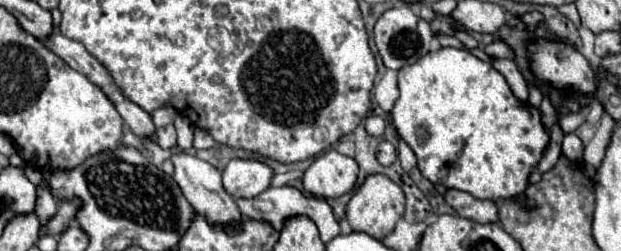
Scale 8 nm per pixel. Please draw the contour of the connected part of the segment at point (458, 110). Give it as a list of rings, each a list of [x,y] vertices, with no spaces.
[[[441,48],[419,58],[415,64],[399,70],[399,100],[389,112],[391,124],[397,128],[417,156],[421,174],[433,184],[469,192],[479,200],[507,200],[515,192],[523,192],[529,184],[531,170],[539,164],[543,150],[549,144],[549,132],[543,128],[537,108],[513,96],[505,78],[489,64],[467,50]]]

